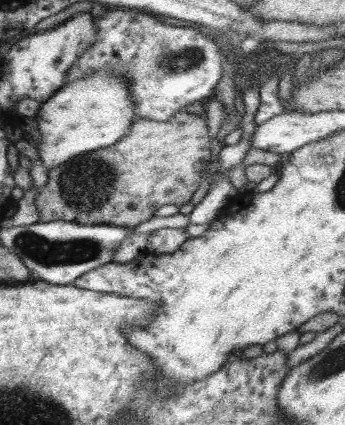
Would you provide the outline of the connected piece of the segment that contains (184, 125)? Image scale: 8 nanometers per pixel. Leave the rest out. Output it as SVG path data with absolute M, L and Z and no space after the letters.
M175 111L165 121L135 118L129 131L119 139L119 143L87 151L76 155L65 163L48 170L47 181L40 187L34 206L39 213L39 222L70 221L79 225L115 225L129 227L147 221L161 205L181 206L189 202L191 195L199 187L203 165L211 161L211 137L207 131L207 115L193 115L185 111Z

